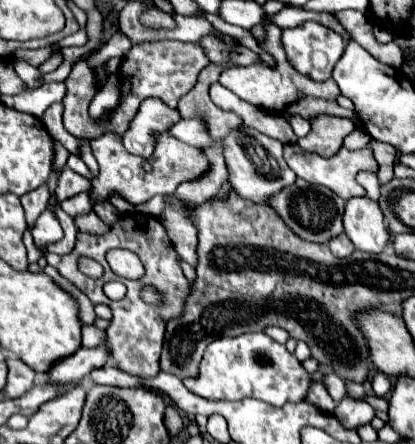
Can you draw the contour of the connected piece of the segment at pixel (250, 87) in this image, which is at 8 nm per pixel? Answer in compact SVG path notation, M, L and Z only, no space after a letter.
M268 24L266 26L266 42L260 44L260 48L264 48L268 54L274 56L276 60L276 68L268 68L262 60L258 64L252 64L252 66L246 66L246 68L230 68L228 72L222 72L220 76L220 84L226 86L228 90L232 90L236 96L240 96L242 100L254 104L254 106L260 106L260 108L266 108L270 112L284 112L288 104L300 100L298 98L298 92L302 92L304 96L314 96L314 98L322 98L322 100L336 100L336 96L340 94L338 92L338 84L334 82L334 78L328 78L324 82L316 82L312 80L310 76L304 76L300 74L286 58L286 52L282 48L282 42L280 42L280 34L282 30L276 26L276 24Z

